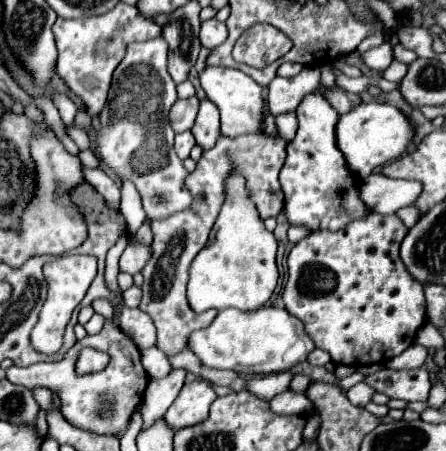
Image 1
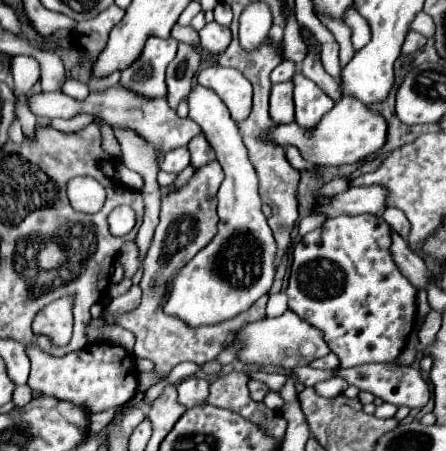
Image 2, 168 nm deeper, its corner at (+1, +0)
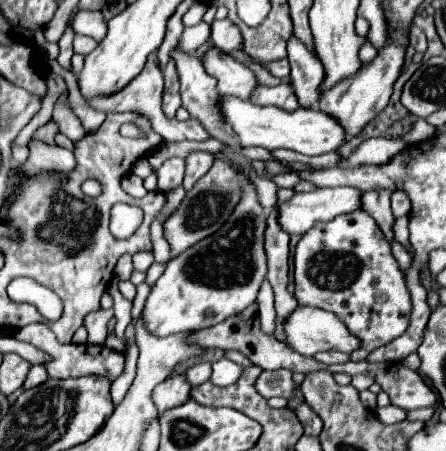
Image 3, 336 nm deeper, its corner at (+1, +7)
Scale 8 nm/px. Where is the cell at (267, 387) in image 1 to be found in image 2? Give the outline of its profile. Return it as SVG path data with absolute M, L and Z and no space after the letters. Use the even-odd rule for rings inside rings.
M271 389L271 391L263 397L263 403L265 403L265 407L267 407L267 409L279 411L279 409L283 407L283 403L285 403L285 401L283 401L283 397L279 395L279 391L273 391L273 389Z

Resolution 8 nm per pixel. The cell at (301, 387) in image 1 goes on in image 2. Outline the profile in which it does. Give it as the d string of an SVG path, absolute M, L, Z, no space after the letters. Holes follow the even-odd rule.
M261 369L253 372L250 377L252 379L263 381L269 388L273 390L280 390L287 381L287 377L281 373L267 373Z

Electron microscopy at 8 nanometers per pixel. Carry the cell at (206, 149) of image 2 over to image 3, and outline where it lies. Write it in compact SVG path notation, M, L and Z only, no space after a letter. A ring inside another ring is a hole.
M193 152L185 158L185 180L183 180L183 188L191 190L195 186L195 182L205 176L213 164L213 154L209 152Z

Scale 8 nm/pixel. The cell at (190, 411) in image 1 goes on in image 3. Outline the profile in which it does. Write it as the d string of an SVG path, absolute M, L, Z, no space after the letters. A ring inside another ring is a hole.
M199 362L187 370L187 380L191 386L199 386L211 378L211 362Z

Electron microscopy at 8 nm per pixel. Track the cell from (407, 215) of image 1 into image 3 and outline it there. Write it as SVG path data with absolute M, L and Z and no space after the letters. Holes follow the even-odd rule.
M395 192L391 196L391 208L393 208L393 216L407 216L407 212L411 210L411 200L407 200L407 196L403 196L403 192Z

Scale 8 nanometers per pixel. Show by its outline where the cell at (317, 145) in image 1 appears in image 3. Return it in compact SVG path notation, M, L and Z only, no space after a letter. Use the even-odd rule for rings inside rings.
M293 34L287 42L287 58L291 64L291 86L299 96L299 104L303 108L317 106L321 94L319 86L323 82L323 64L319 64L319 58Z

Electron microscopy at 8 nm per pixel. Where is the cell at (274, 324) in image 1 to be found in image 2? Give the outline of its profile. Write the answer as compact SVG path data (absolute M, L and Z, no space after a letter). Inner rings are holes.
M285 311L279 317L263 317L259 321L243 325L237 331L235 339L225 345L225 349L239 347L239 345L241 349L237 351L237 361L247 365L257 365L263 369L271 367L271 369L285 369L285 371L293 371L297 367L309 365L313 359L319 359L329 353L329 347L323 341L321 331L311 327L307 321L299 319L293 311Z

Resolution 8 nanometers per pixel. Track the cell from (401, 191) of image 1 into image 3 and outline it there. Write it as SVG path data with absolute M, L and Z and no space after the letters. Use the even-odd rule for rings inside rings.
M315 188L307 194L295 194L287 202L281 202L277 206L277 220L283 228L287 228L287 234L299 234L303 236L307 230L311 230L317 222L329 222L339 214L353 212L361 206L361 192L355 188Z

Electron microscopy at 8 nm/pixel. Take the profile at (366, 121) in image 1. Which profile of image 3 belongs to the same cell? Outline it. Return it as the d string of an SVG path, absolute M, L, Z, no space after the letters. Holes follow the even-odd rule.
M235 96L221 98L219 106L221 106L223 120L231 126L241 146L261 146L267 150L287 148L287 150L301 152L307 156L317 156L317 154L325 154L331 150L339 150L345 142L345 130L339 126L339 122L313 108L299 108L295 112L283 112L281 108L257 106L249 100L241 100Z

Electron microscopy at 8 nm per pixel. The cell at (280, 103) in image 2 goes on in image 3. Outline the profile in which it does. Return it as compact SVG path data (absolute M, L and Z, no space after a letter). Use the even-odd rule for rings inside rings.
M285 82L277 84L277 86L257 86L251 94L251 102L253 104L273 104L277 108L283 108L287 112L293 112L299 108L299 100L293 92L293 88Z

